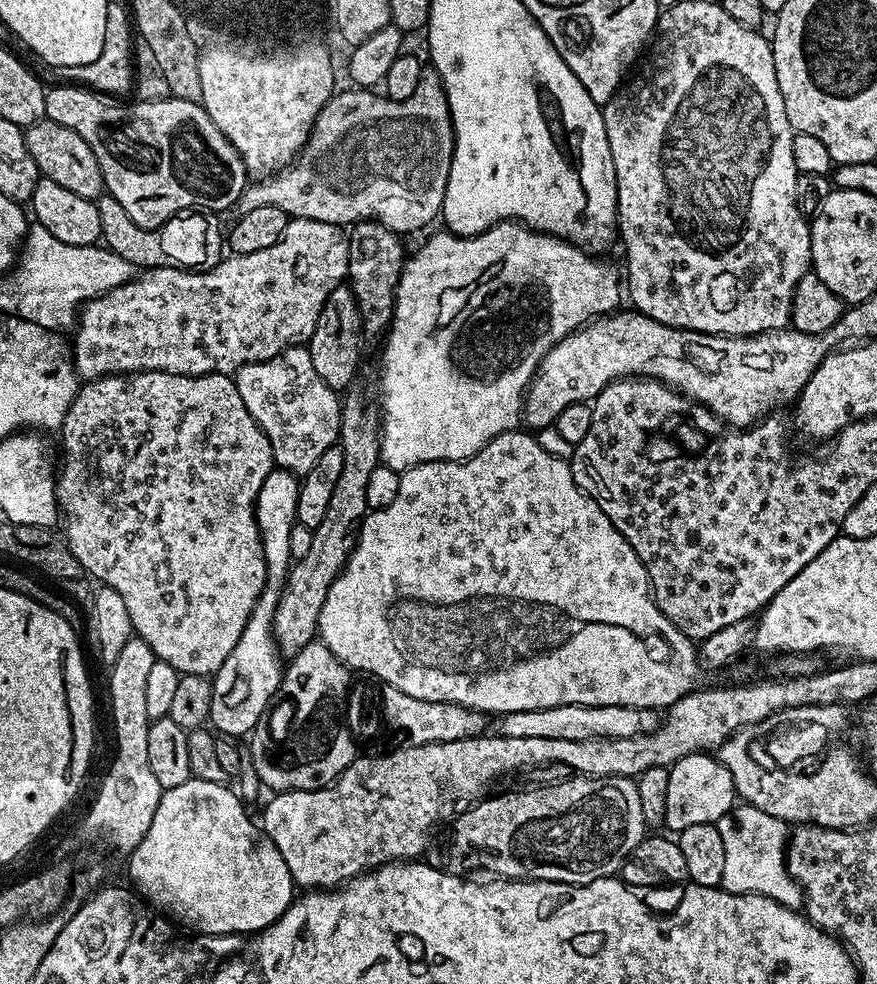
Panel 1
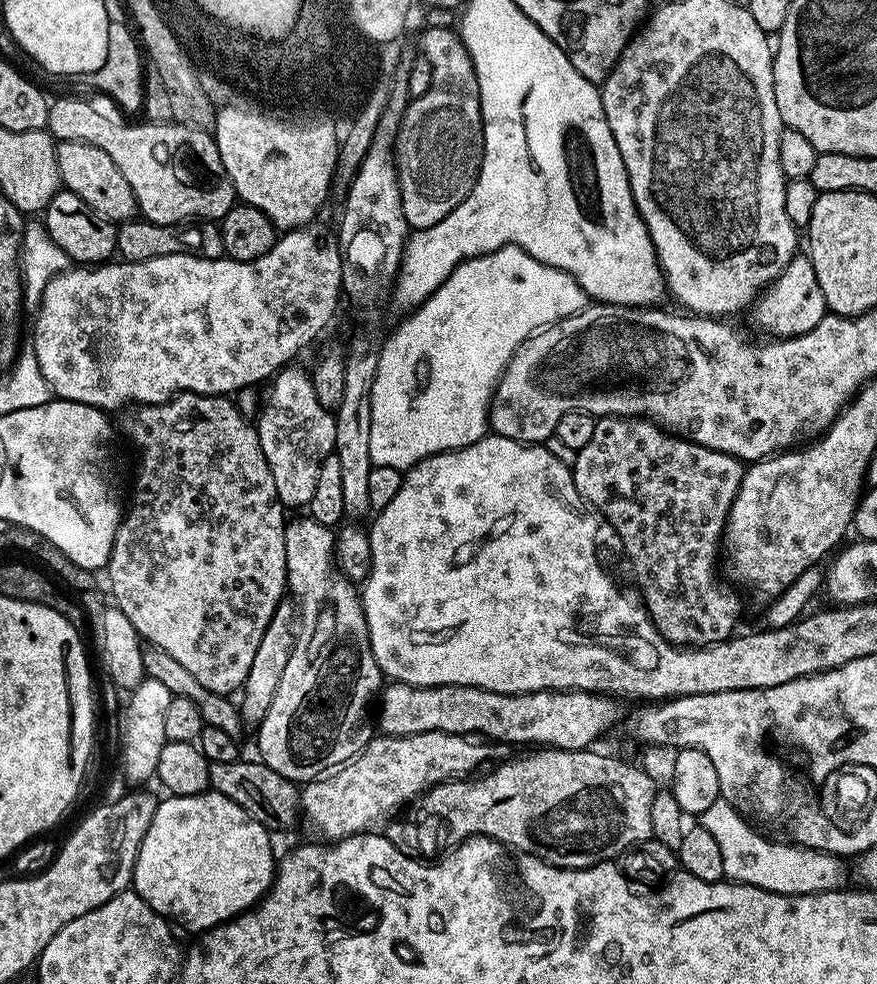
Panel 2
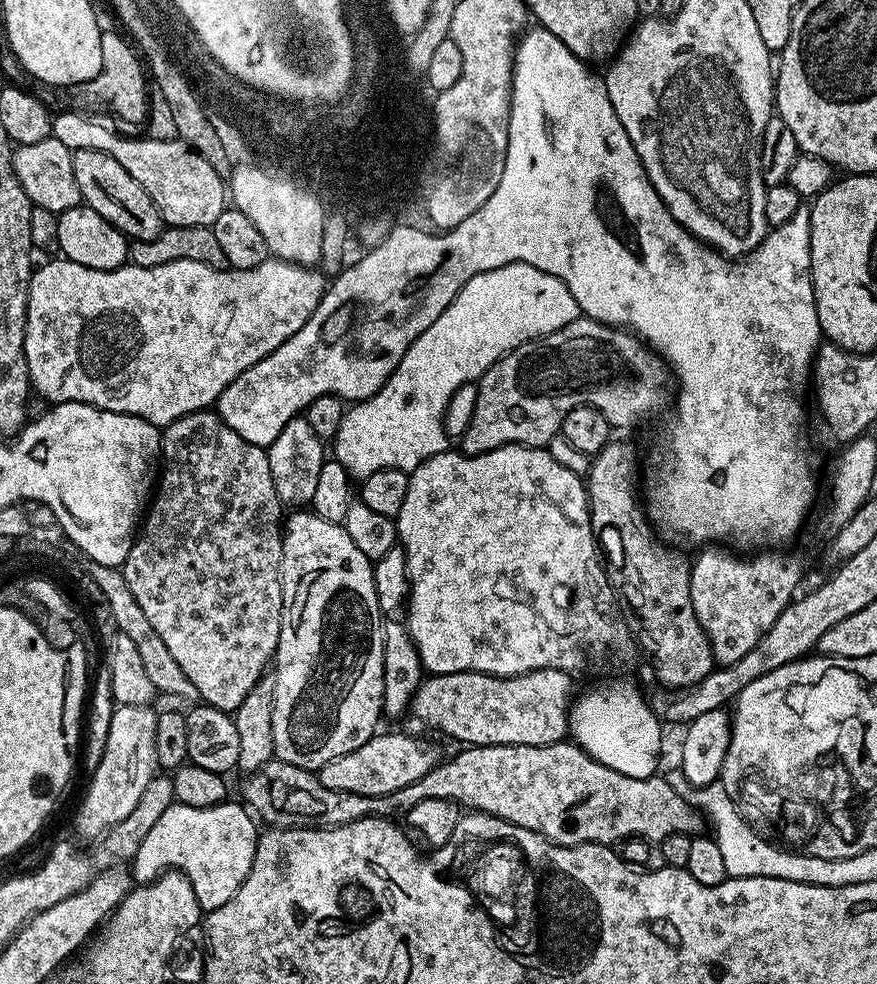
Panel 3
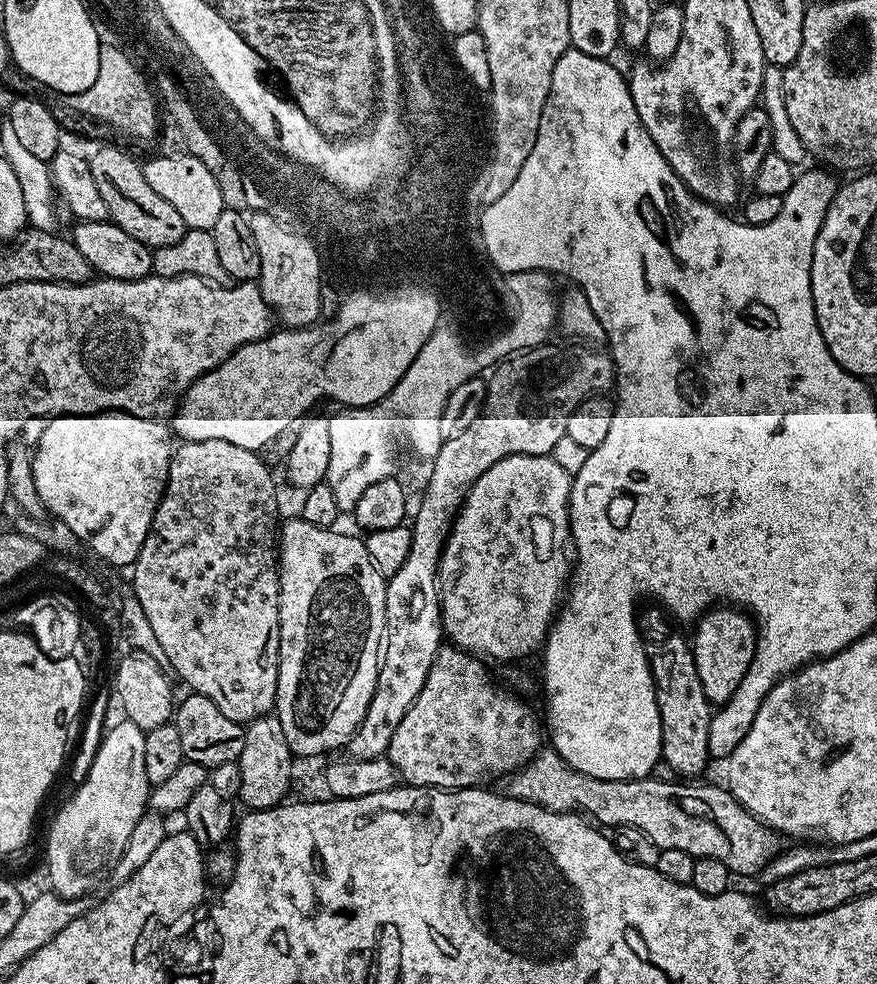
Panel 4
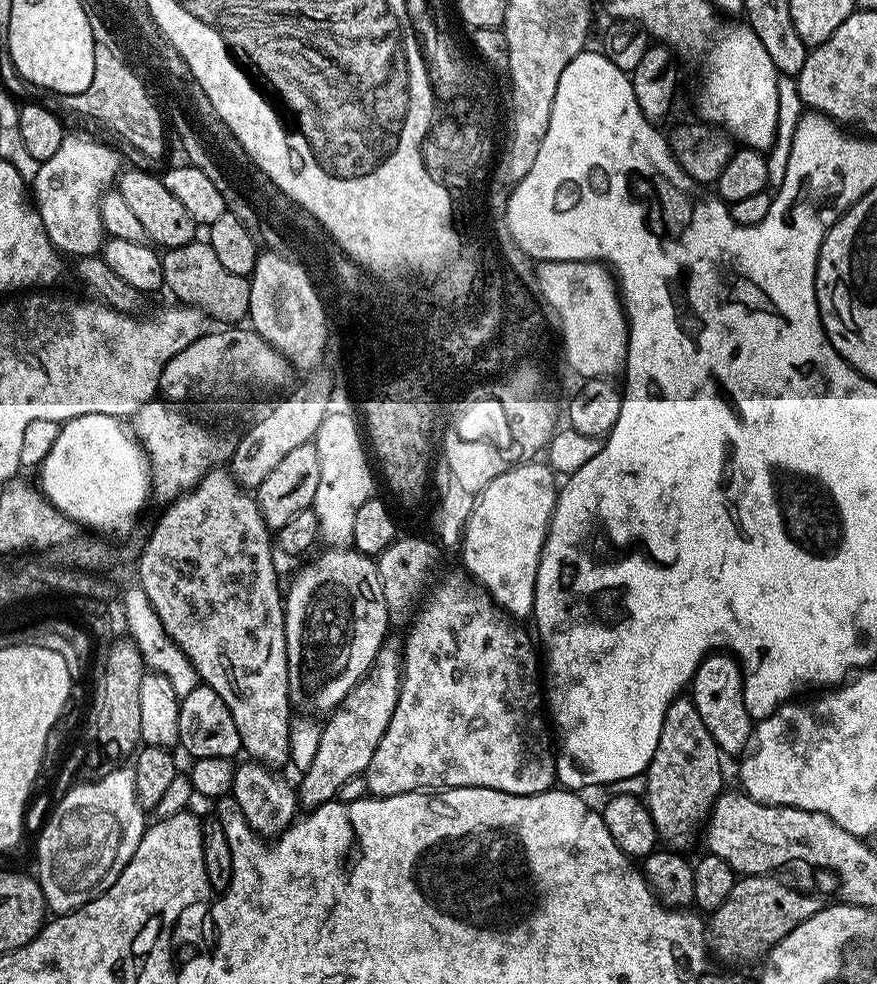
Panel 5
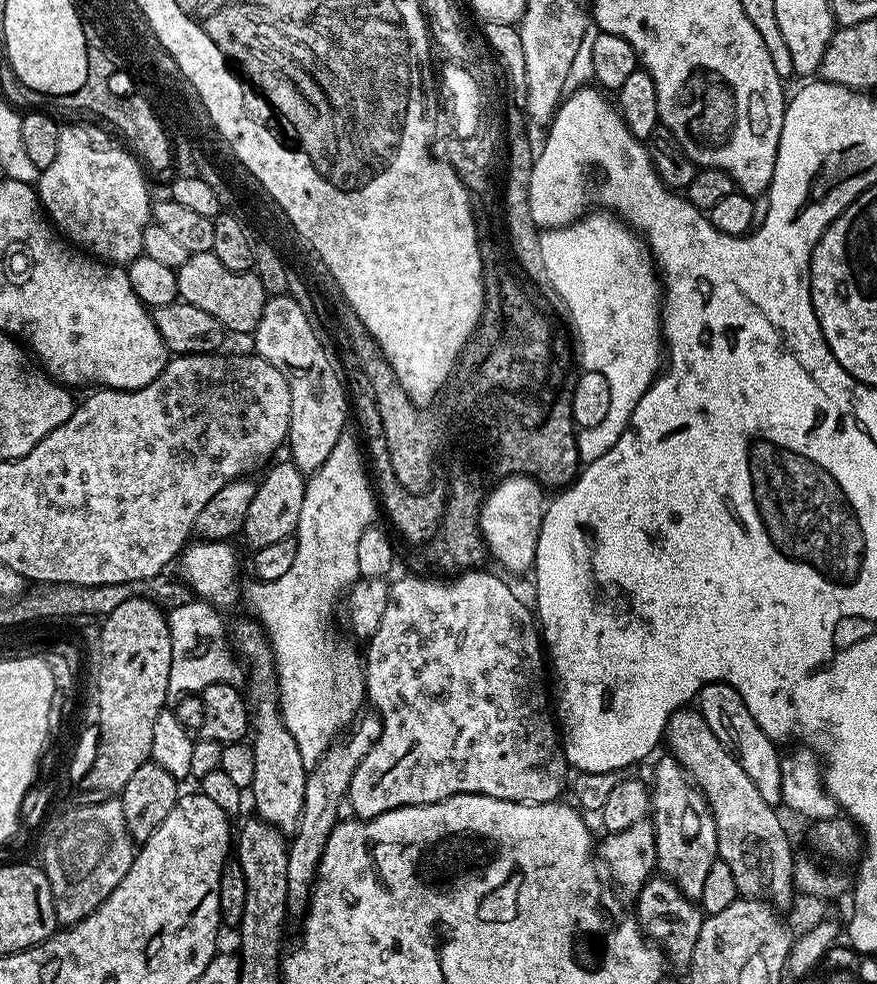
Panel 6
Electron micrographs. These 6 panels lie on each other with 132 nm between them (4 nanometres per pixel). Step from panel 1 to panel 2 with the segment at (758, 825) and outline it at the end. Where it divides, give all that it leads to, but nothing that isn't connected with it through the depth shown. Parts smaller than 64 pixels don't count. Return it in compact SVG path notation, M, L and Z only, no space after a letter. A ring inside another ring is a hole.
M721 799L716 800L710 810L698 817L699 827L710 830L711 836L718 841L722 850L724 874L729 881L787 896L835 892L845 887L845 861L841 857L817 848L785 842L783 839L767 840L759 836L748 823L730 801Z

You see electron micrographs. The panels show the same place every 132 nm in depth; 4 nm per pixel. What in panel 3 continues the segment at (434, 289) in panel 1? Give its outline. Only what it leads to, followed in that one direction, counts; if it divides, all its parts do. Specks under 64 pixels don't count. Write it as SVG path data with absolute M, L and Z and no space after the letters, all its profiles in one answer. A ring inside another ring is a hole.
M507 264L494 270L486 270L458 290L458 294L438 314L438 319L419 336L406 350L402 362L390 374L390 378L368 400L353 403L345 411L342 426L338 426L338 434L334 437L336 452L334 459L348 471L348 475L357 481L370 478L378 470L400 468L411 473L426 458L439 452L449 451L448 432L444 429L444 411L452 400L452 395L463 384L471 385L479 381L484 372L494 362L498 362L508 352L513 352L531 340L540 340L544 336L562 330L570 322L581 319L582 313L578 302L574 302L574 294L554 274L546 274L529 264Z

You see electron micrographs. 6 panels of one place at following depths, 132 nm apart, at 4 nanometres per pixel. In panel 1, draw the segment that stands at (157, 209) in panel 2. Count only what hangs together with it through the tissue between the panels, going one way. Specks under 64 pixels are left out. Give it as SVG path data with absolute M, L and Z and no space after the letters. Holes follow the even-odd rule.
M52 86L45 91L44 97L45 117L58 122L58 126L74 130L74 134L79 134L86 146L94 150L107 195L113 196L138 226L155 230L170 217L189 210L221 214L231 204L233 207L244 192L246 173L242 158L226 134L214 126L201 103L182 101L170 95L162 101L136 100L132 104L115 104L112 101L115 99L101 98L97 93L79 86Z

